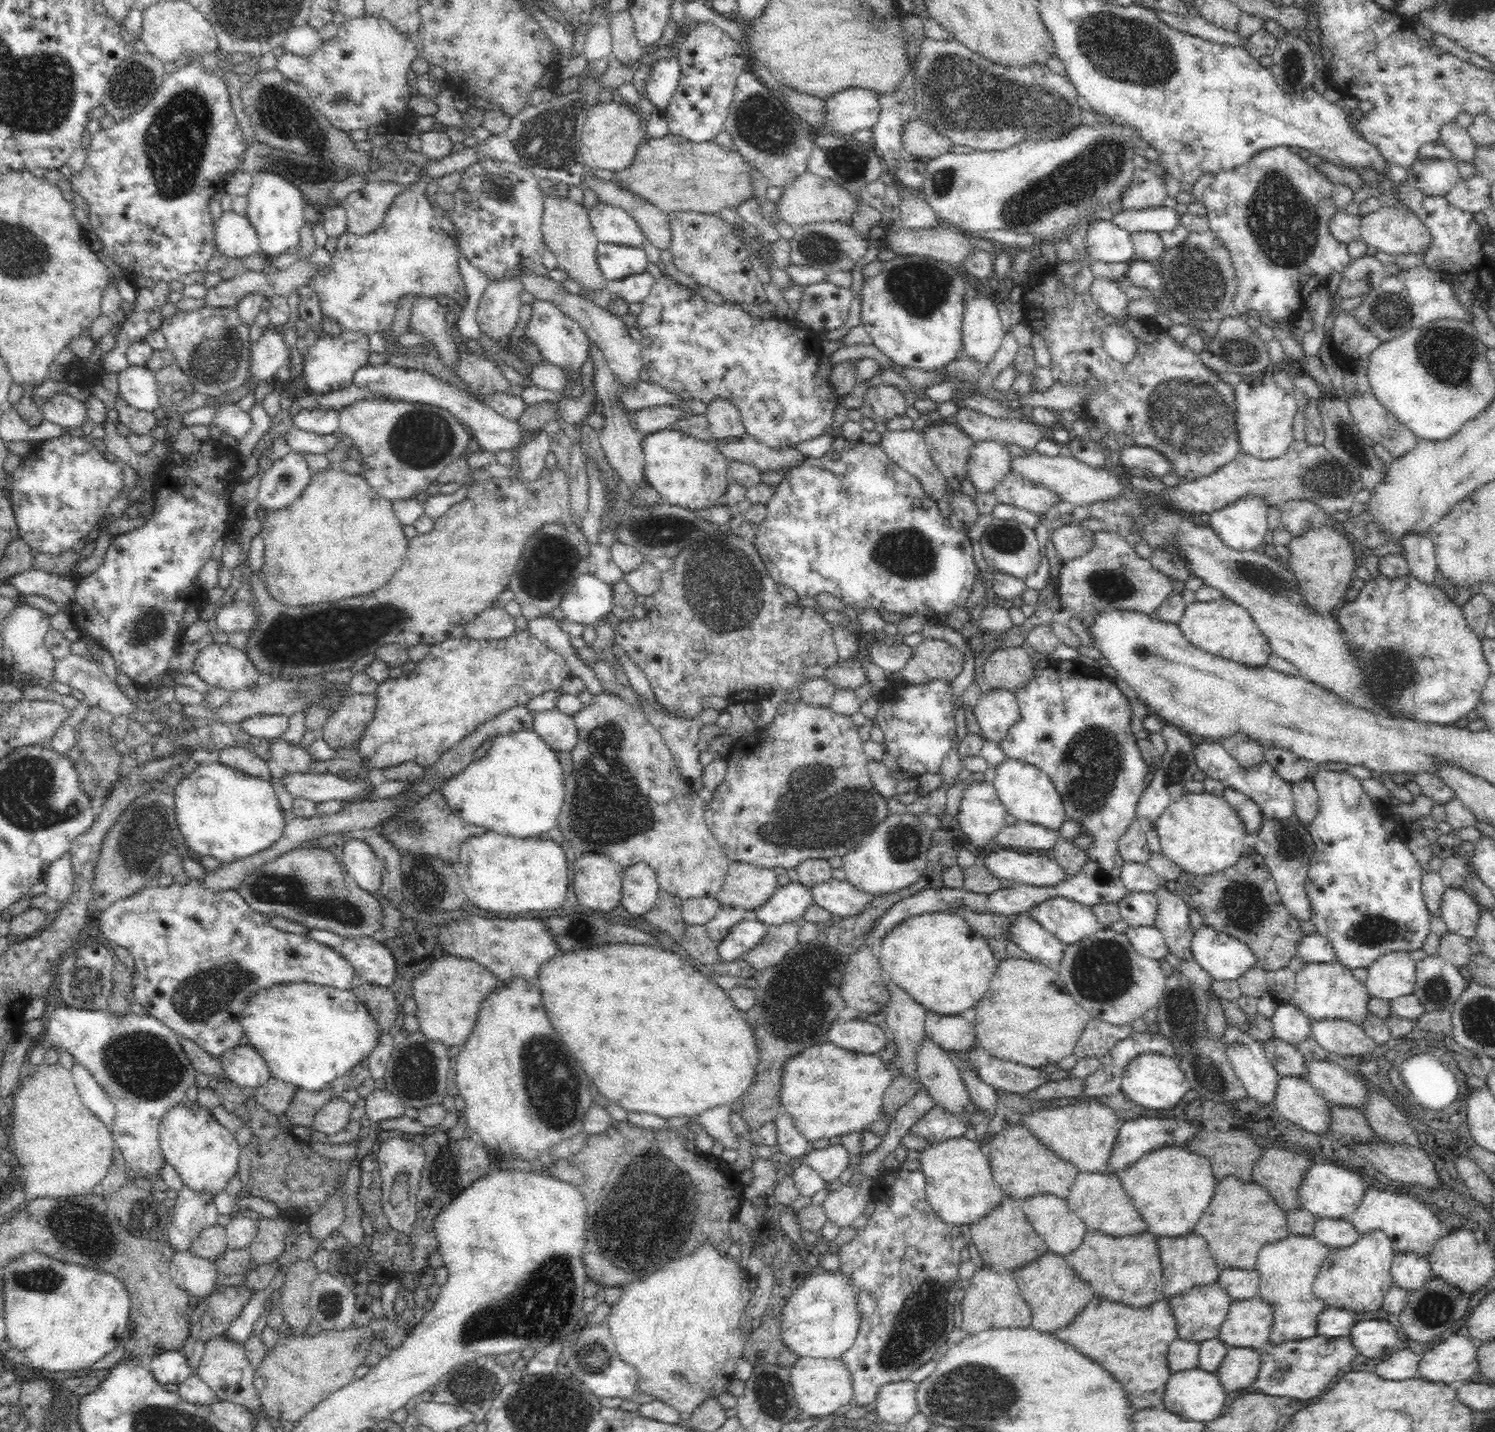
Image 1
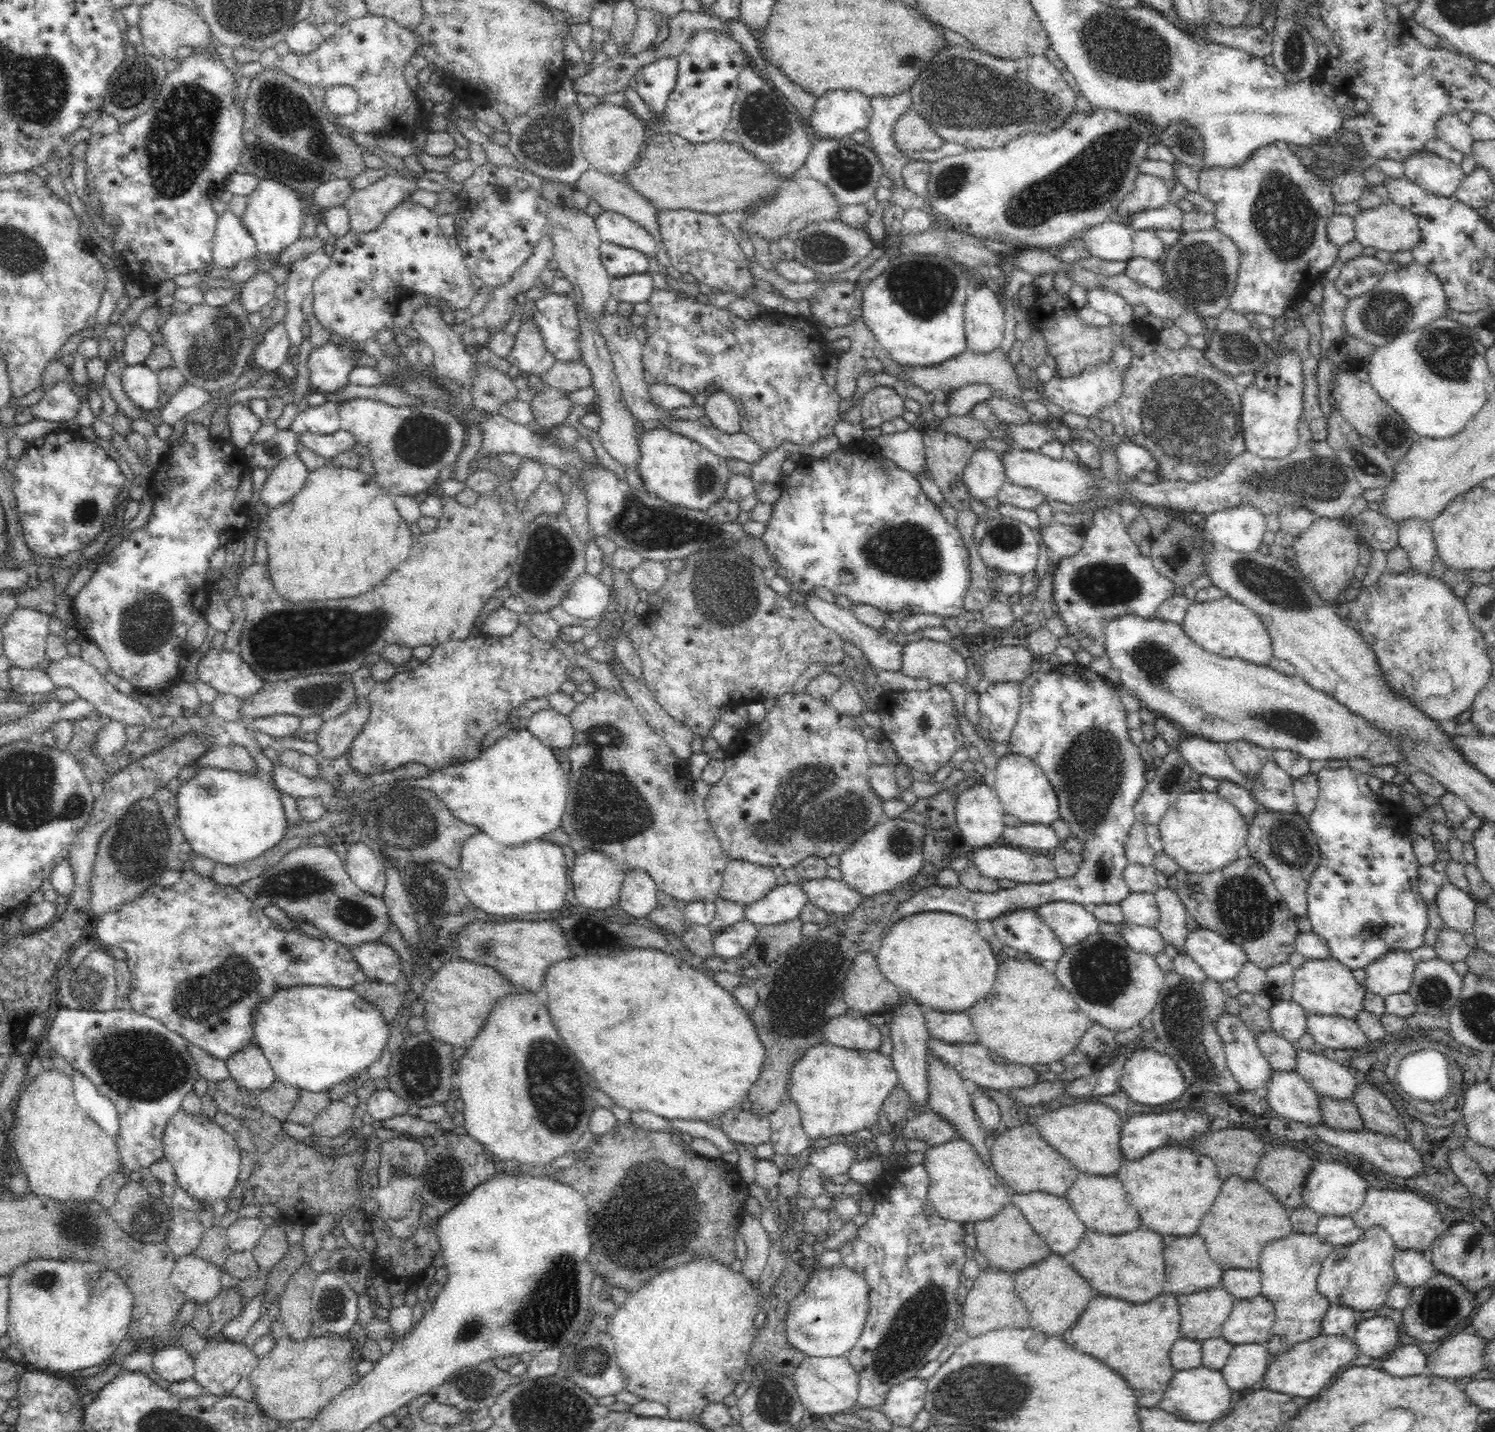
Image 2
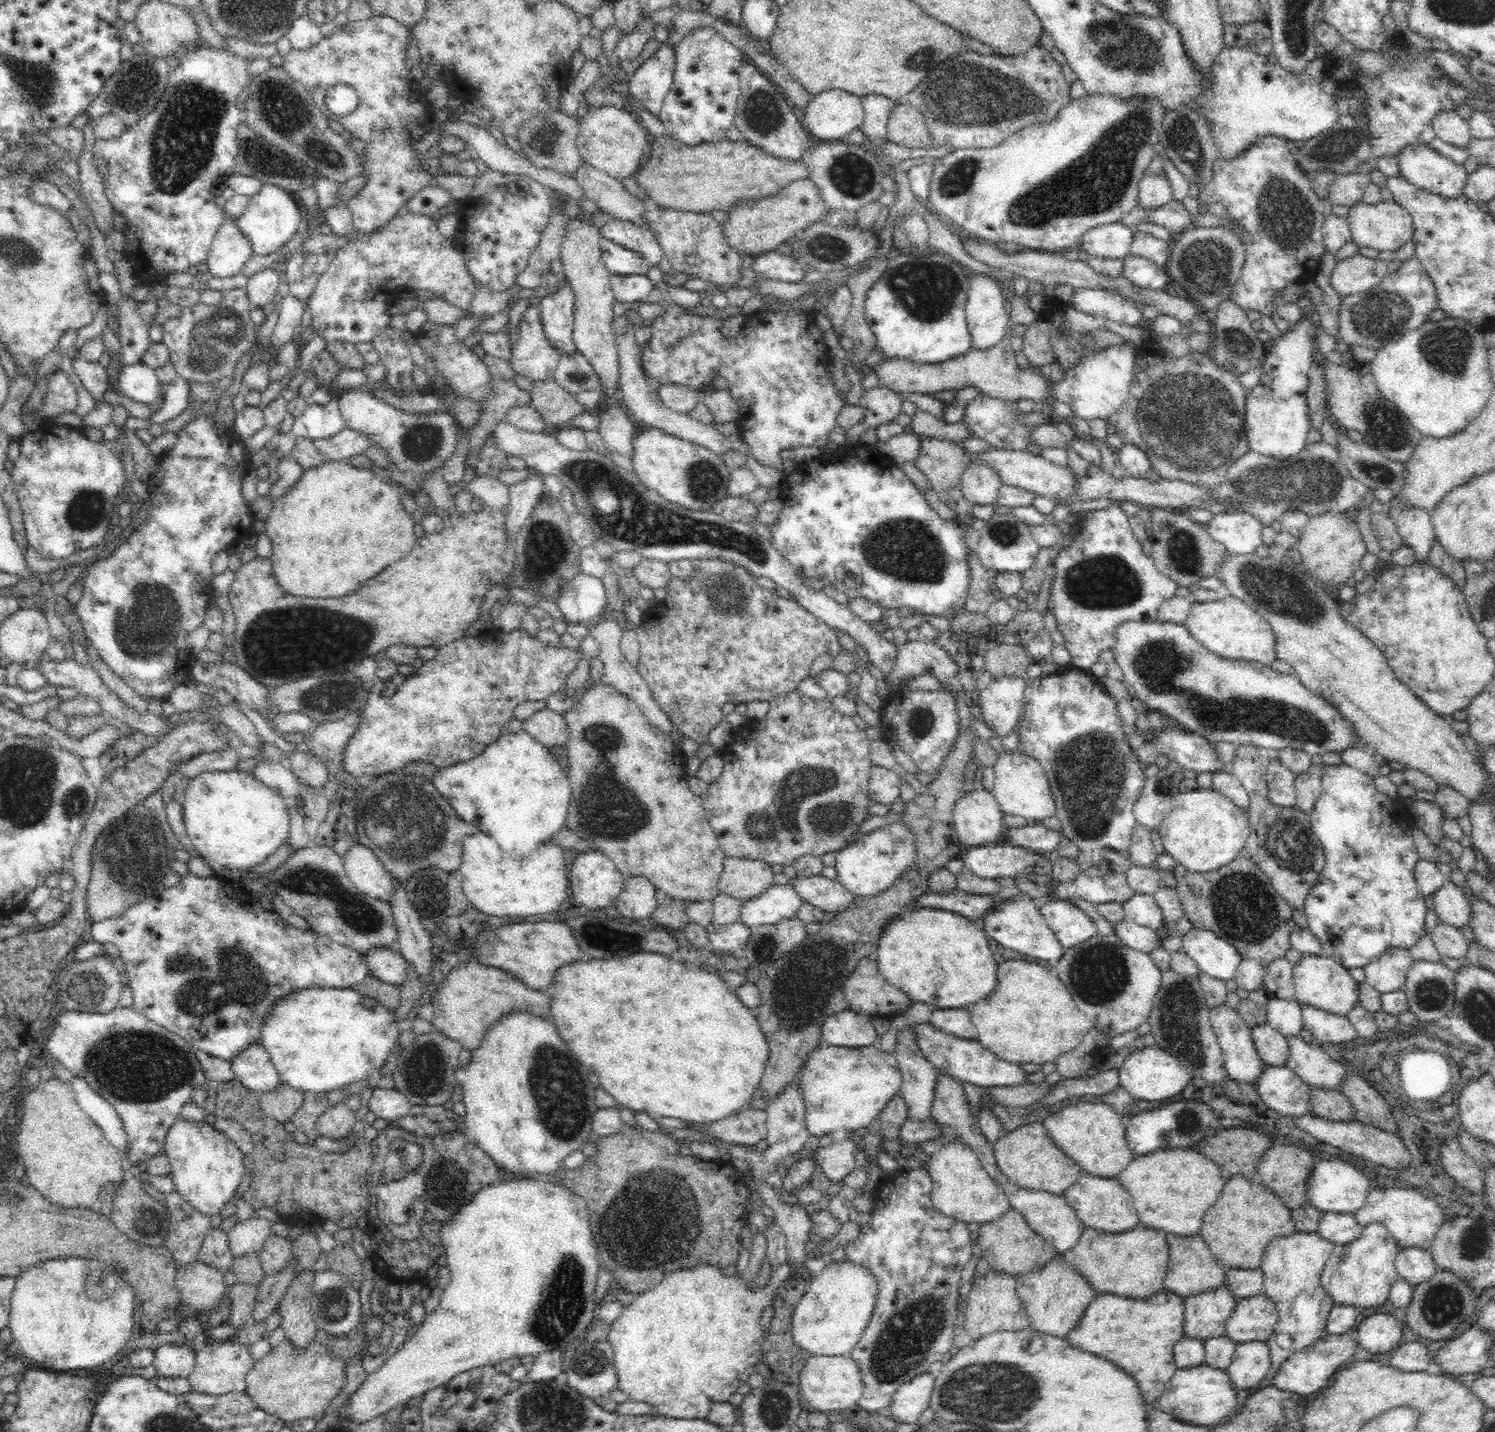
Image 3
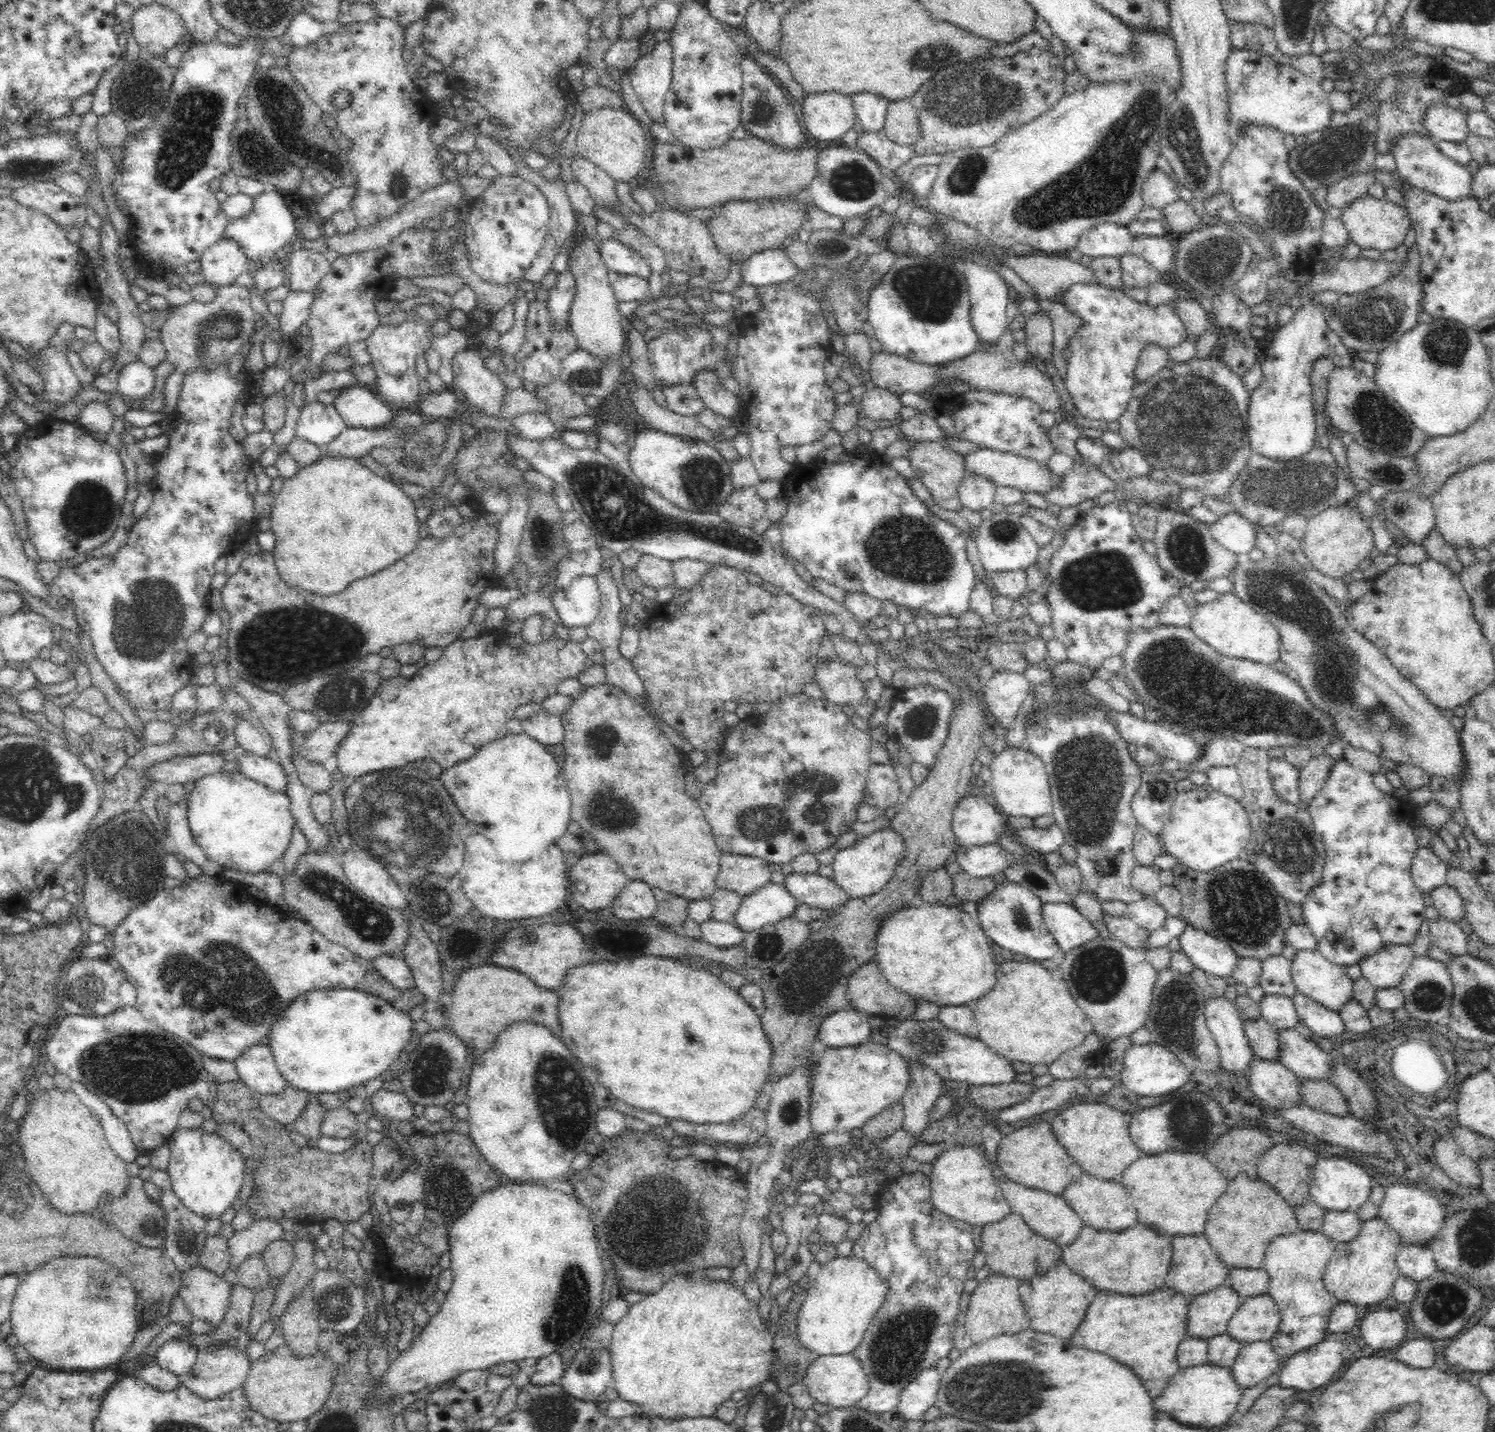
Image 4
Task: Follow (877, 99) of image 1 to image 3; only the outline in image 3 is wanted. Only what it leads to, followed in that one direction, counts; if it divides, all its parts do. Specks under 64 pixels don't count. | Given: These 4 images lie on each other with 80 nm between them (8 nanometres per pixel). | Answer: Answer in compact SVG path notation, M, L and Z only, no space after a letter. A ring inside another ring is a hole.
M838 89L812 95L802 112L804 128L822 141L843 139L861 128L865 116L863 100Z

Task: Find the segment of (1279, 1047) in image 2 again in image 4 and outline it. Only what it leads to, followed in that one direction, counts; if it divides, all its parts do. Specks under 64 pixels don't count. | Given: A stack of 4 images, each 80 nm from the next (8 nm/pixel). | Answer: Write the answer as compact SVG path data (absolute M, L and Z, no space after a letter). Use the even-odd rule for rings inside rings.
M1262 1018L1243 1022L1243 1030L1255 1057L1278 1061L1279 1047L1277 1029Z

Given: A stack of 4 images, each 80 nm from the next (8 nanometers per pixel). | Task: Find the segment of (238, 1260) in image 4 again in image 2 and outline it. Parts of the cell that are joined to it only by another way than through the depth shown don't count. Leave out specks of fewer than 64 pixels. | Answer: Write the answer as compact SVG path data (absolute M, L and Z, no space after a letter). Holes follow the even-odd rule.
M240 1216L227 1228L227 1243L231 1251L251 1251L266 1226L256 1217Z

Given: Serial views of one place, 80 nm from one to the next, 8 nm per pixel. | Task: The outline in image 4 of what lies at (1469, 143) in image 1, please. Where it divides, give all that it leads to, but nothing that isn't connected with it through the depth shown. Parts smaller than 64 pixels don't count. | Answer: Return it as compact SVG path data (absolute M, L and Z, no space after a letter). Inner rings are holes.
M1433 105L1425 112L1425 128L1436 142L1449 141L1463 144L1469 136L1467 118L1457 108Z

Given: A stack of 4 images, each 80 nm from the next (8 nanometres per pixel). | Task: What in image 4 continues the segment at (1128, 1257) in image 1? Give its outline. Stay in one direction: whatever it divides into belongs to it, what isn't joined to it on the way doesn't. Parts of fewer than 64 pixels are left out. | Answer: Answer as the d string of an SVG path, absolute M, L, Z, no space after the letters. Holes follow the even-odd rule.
M1132 1224L1118 1232L1084 1225L1078 1238L1072 1244L1062 1247L1062 1260L1070 1270L1091 1282L1098 1290L1132 1296L1147 1294L1165 1284L1166 1272L1173 1257L1170 1240L1170 1235L1150 1230L1144 1224Z

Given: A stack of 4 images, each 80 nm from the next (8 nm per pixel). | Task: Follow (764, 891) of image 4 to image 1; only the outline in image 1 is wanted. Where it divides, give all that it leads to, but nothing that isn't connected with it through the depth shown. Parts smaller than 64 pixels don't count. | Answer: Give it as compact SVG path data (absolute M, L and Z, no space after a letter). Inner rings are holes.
M800 881L780 885L776 892L751 916L762 920L767 925L782 925L801 922L806 908L814 904L812 889L804 886Z

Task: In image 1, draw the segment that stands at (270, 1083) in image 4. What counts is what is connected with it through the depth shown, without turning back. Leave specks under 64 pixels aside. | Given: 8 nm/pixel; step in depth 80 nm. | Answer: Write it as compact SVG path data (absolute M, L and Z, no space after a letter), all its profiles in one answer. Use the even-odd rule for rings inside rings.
M245 1043L228 1050L219 1060L224 1077L238 1087L256 1088L272 1077L264 1059Z

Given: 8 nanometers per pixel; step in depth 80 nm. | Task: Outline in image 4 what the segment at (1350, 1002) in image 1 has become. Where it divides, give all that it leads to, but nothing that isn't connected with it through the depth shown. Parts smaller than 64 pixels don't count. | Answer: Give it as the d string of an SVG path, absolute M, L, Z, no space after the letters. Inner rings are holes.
M1318 949L1296 950L1290 964L1294 984L1303 996L1307 996L1325 1008L1336 1012L1340 1011L1342 1006L1352 999L1354 979L1348 976L1344 966L1330 962Z

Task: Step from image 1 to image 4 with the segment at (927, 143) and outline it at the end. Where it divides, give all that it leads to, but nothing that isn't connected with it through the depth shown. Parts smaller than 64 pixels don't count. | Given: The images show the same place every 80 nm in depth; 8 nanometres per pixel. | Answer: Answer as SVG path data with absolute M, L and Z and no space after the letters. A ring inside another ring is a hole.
M908 99L889 102L883 130L896 144L912 145L919 140L918 114Z

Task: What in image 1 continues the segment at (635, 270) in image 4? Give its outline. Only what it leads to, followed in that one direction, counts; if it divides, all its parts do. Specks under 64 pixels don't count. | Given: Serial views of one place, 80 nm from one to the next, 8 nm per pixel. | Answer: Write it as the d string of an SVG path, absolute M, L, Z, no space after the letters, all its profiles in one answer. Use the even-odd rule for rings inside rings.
M598 242L596 250L596 264L606 282L622 280L626 276L647 270L646 253L640 245Z

